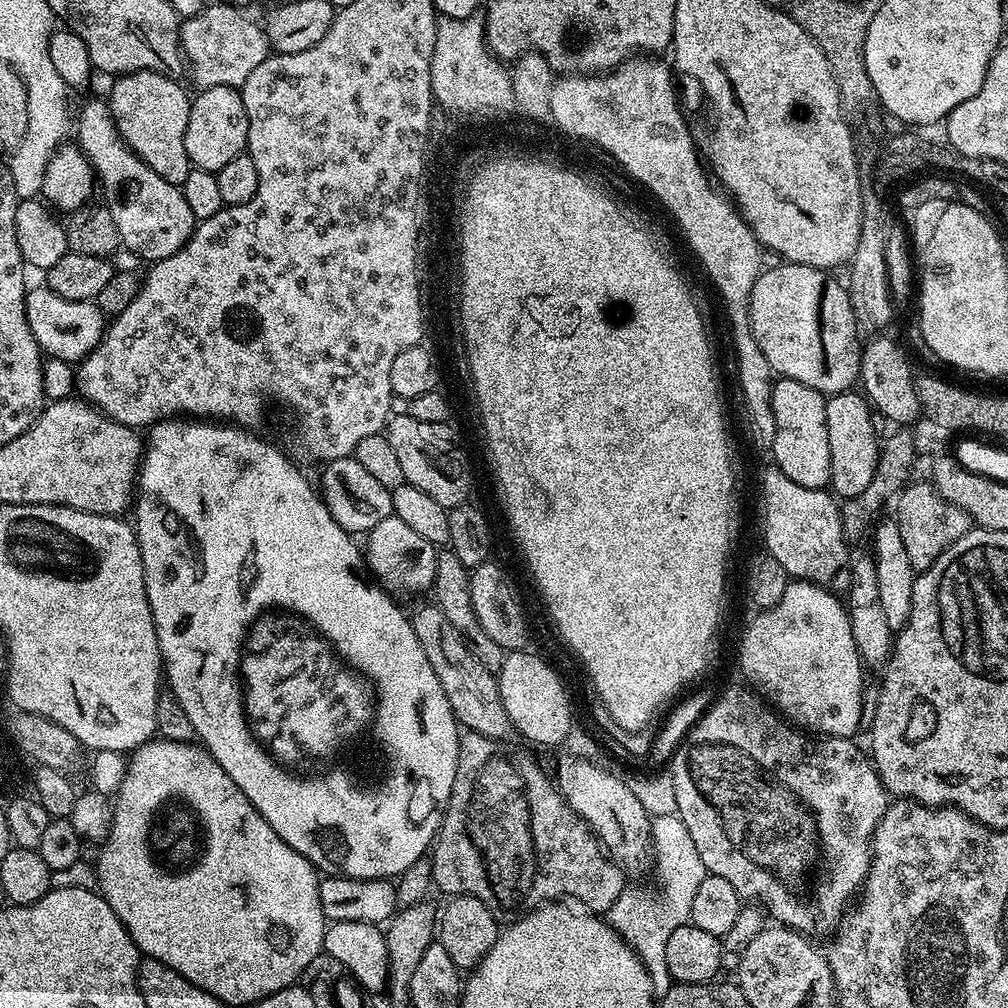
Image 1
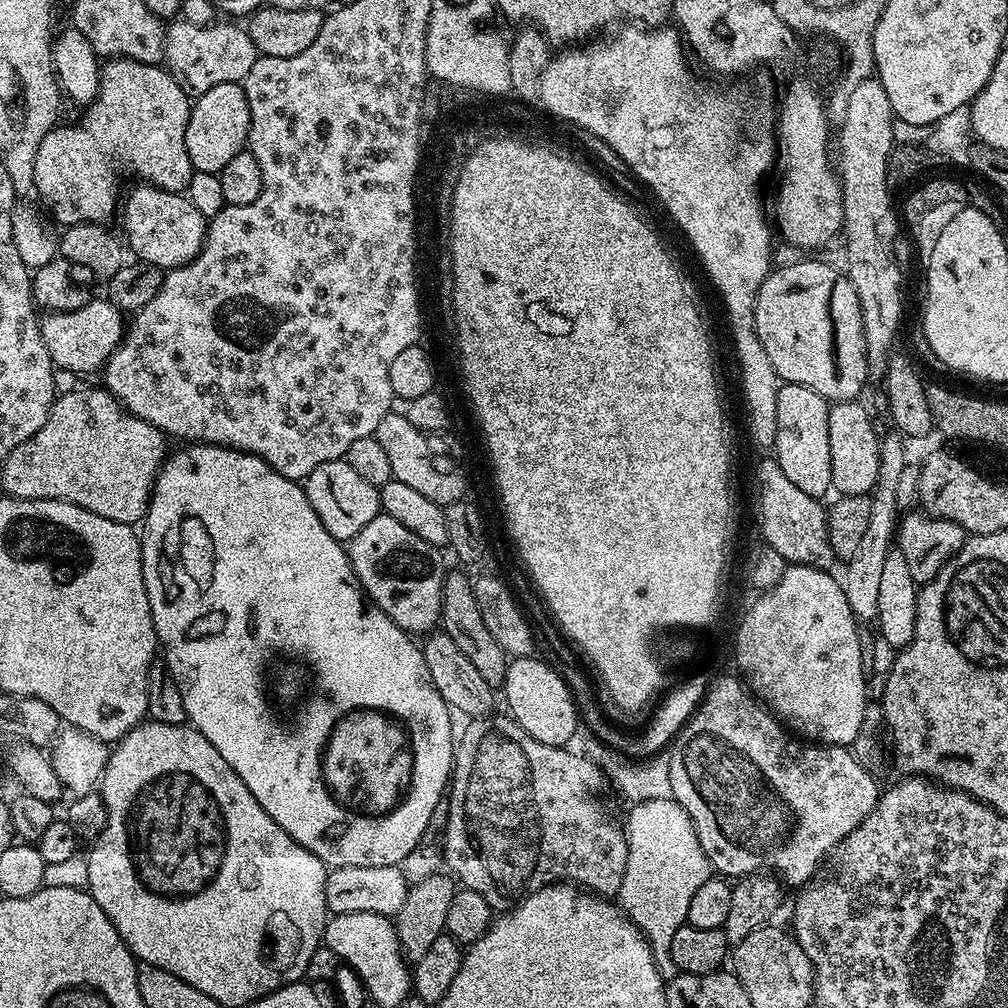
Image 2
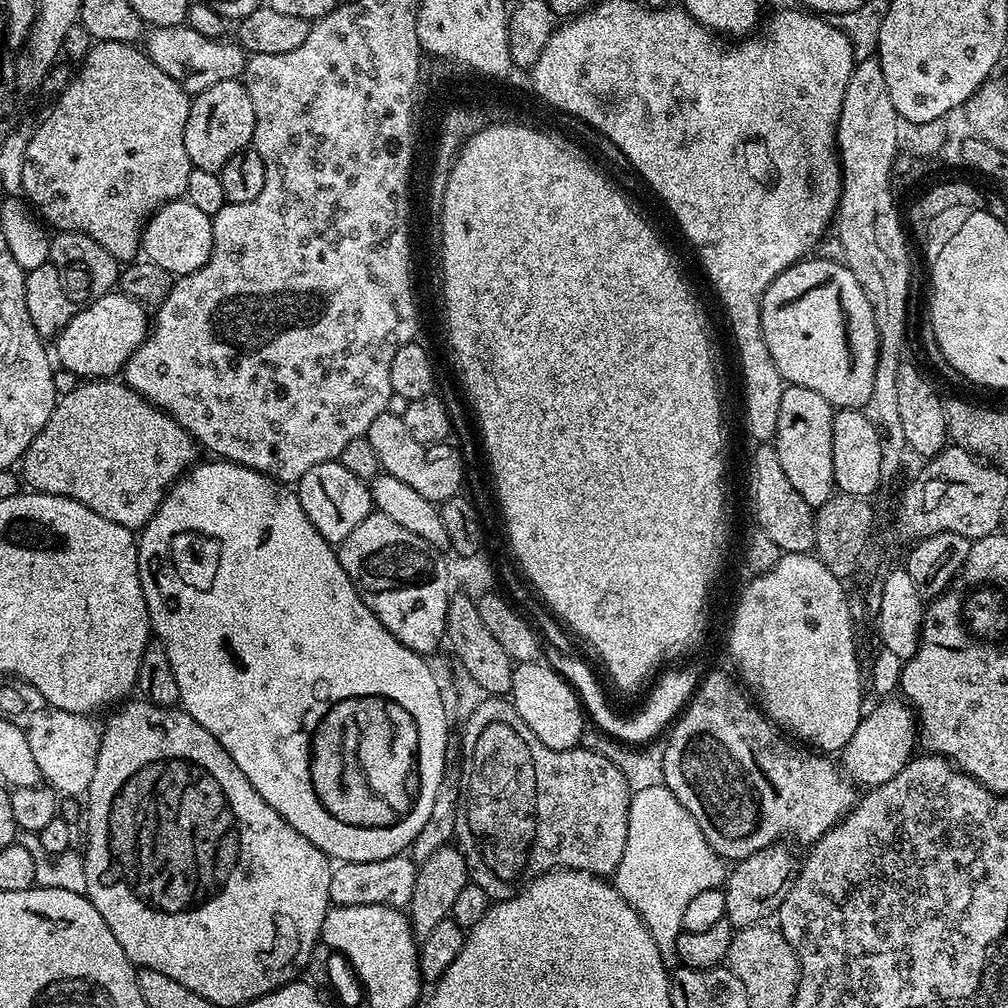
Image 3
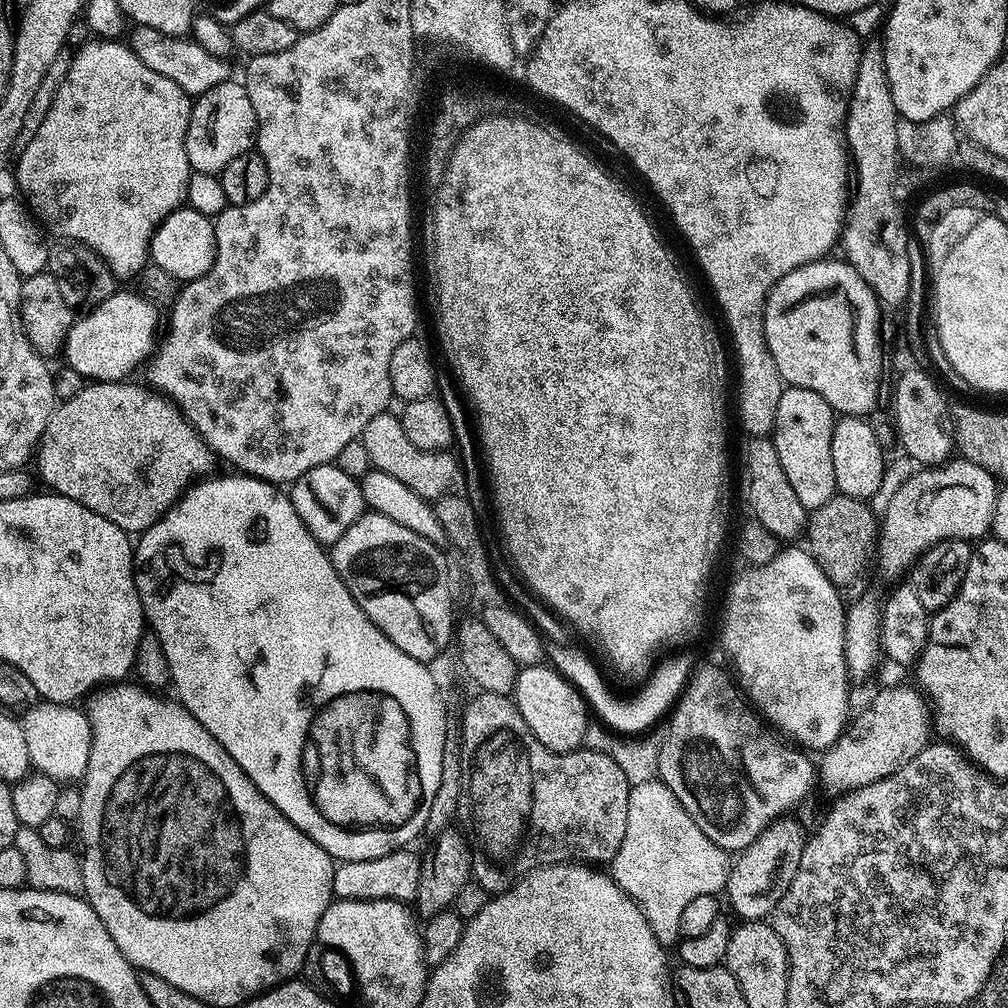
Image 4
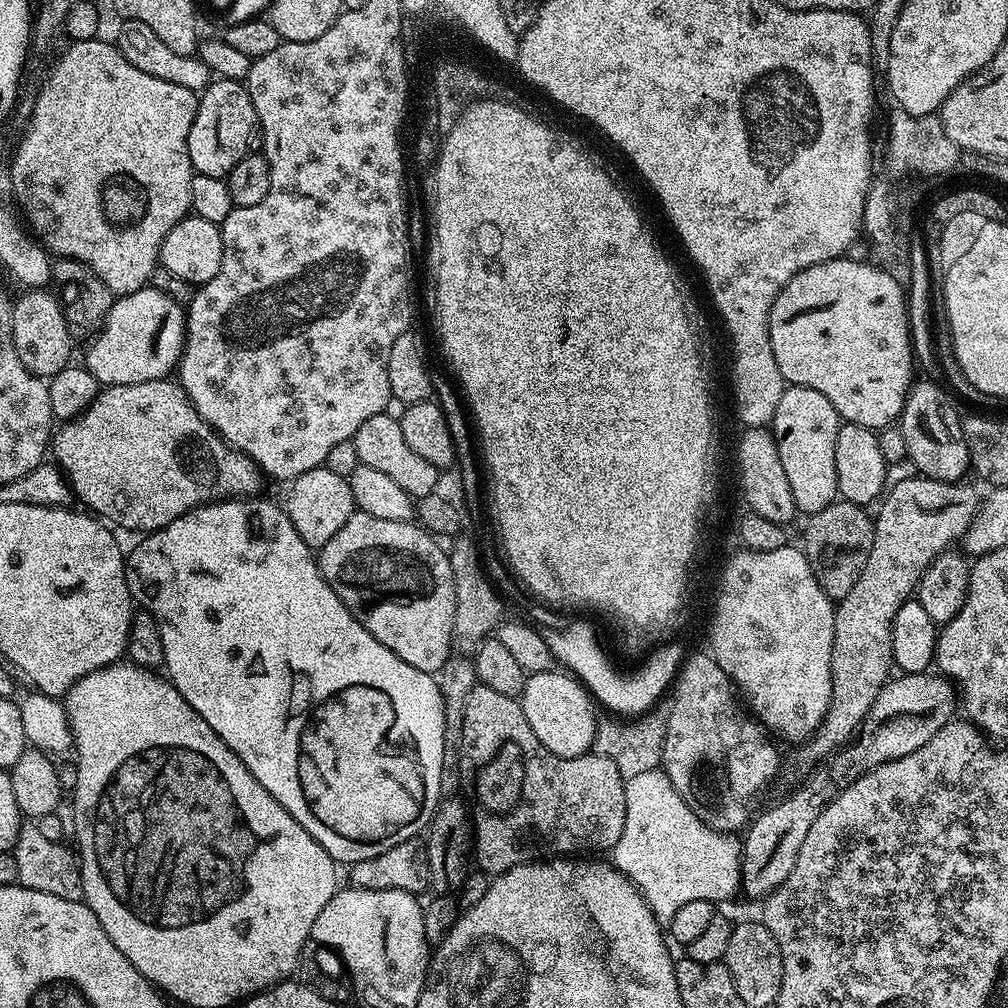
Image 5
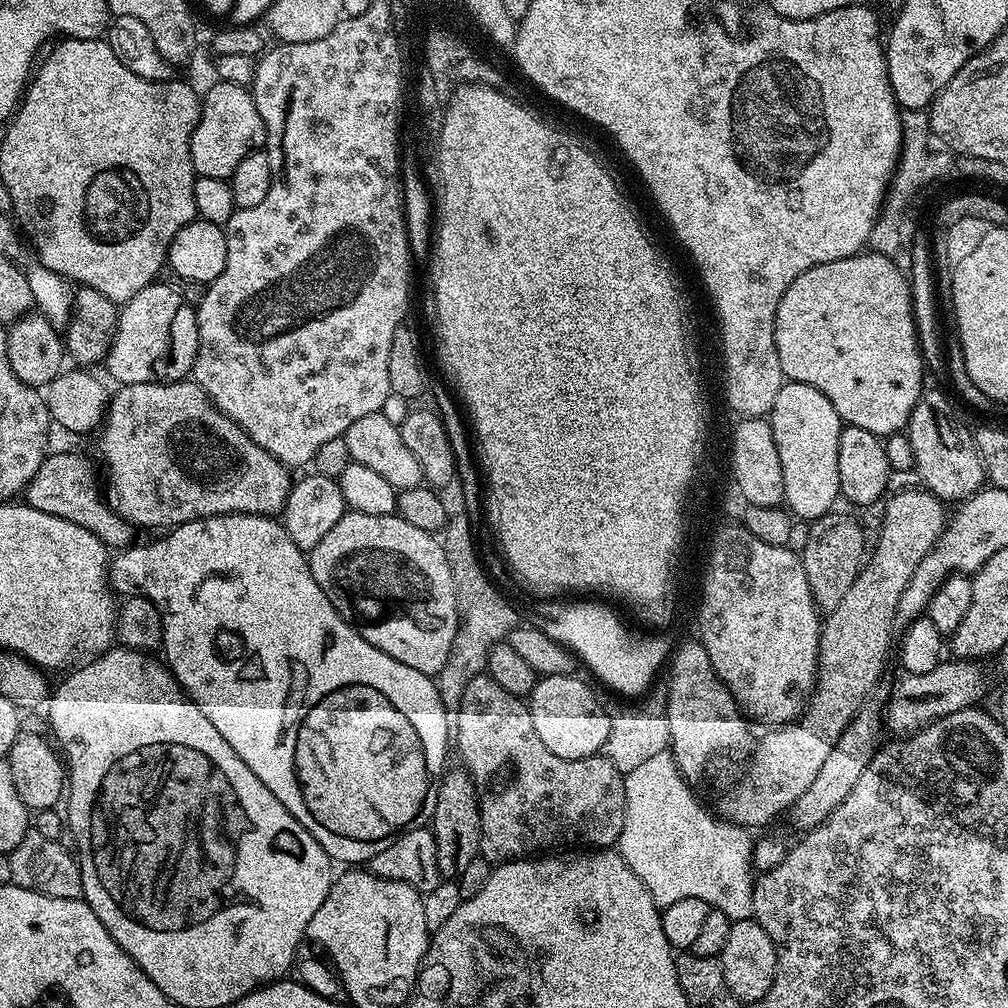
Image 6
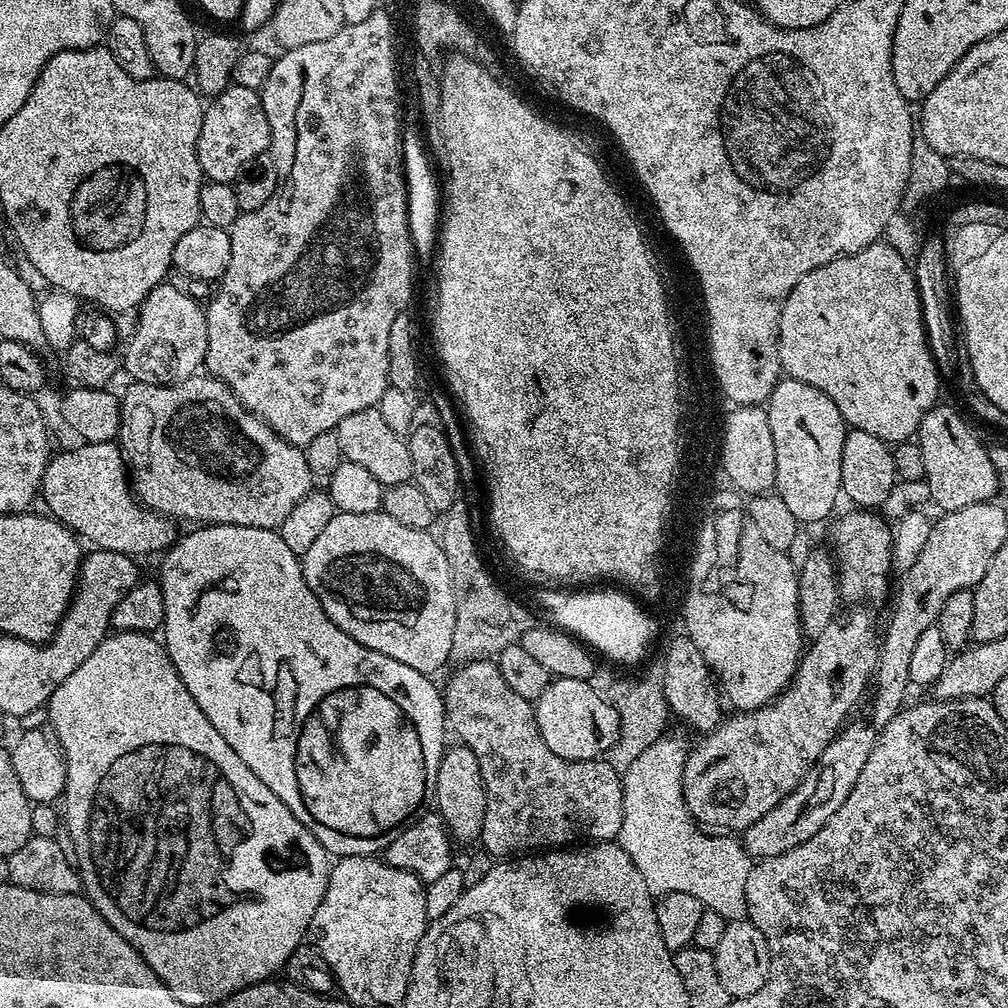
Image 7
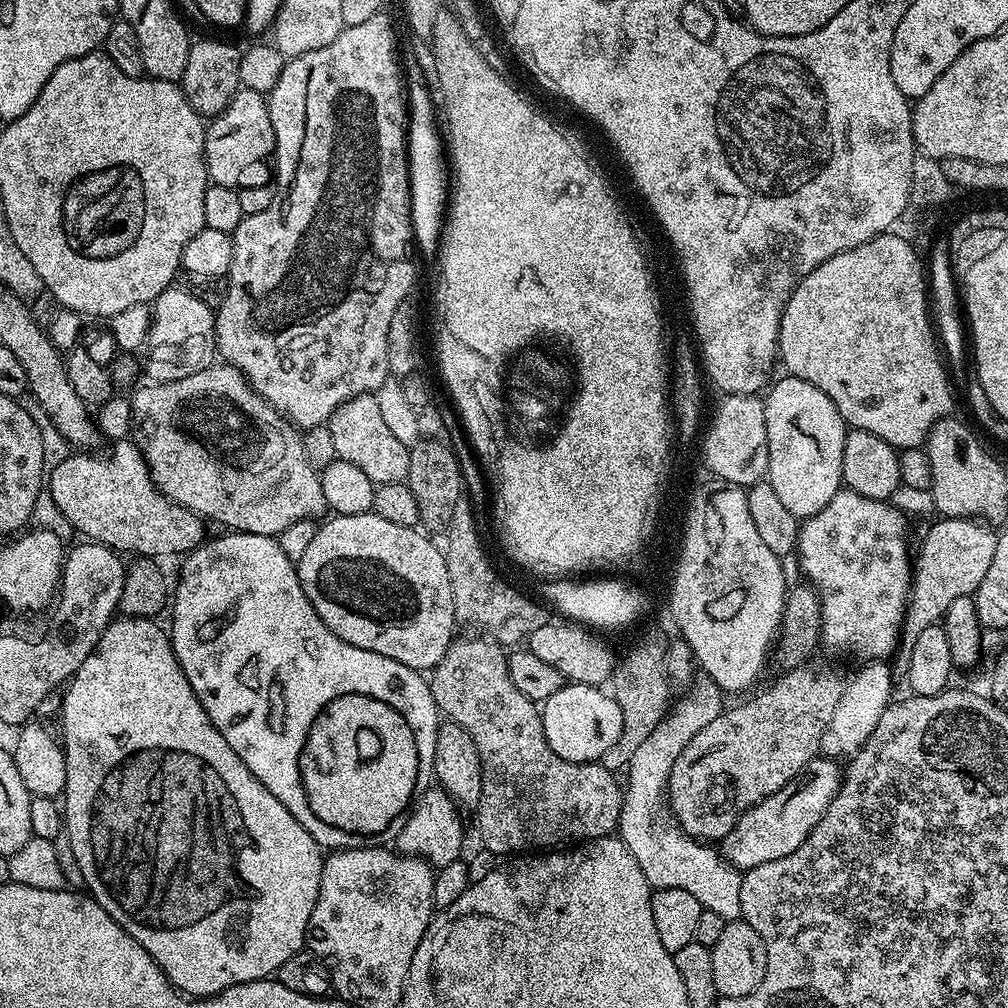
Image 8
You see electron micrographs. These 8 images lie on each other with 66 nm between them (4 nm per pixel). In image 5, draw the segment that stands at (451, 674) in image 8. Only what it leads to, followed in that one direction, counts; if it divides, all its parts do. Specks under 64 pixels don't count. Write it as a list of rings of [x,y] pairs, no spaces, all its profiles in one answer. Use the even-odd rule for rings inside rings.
[[[477,683],[476,687],[470,690],[466,698],[466,710],[464,711],[464,725],[462,726],[462,746],[460,747],[460,779],[463,787],[468,788],[467,799],[470,801],[470,815],[474,829],[474,860],[479,871],[495,878],[506,870],[510,870],[519,864],[533,863],[537,858],[552,857],[564,858],[569,854],[604,854],[607,853],[622,838],[622,826],[626,826],[626,780],[608,757],[595,754],[585,754],[576,757],[575,760],[564,760],[556,756],[542,742],[538,742],[538,734],[530,730],[530,722],[526,722],[524,707],[520,705],[519,699],[515,696],[498,694],[498,690],[490,690],[490,686]]]

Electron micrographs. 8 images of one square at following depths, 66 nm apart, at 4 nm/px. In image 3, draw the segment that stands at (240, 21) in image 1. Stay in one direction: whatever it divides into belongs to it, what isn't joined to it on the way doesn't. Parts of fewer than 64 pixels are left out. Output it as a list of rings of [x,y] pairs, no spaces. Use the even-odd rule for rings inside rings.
[[[181,26],[179,28],[153,28],[147,29],[146,35],[142,40],[143,51],[147,52],[148,57],[178,86],[182,86],[185,92],[195,94],[206,90],[210,86],[215,86],[217,82],[237,79],[243,73],[246,63],[246,53],[239,43],[224,44],[220,40],[211,40],[198,30]]]

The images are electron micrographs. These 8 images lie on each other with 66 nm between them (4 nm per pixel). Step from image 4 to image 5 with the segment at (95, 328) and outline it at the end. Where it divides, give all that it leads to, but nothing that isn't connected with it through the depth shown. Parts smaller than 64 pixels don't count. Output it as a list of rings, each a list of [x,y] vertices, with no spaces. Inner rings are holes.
[[[151,286],[139,288],[137,292],[131,292],[125,296],[116,296],[110,306],[110,314],[104,316],[102,327],[91,337],[92,345],[88,348],[82,360],[83,367],[87,368],[90,374],[94,374],[94,378],[102,386],[111,386],[113,384],[137,384],[138,382],[150,382],[151,380],[162,380],[171,377],[177,371],[180,355],[184,353],[184,333],[186,331],[186,312],[179,302],[173,296],[168,296],[162,290],[158,290]]]

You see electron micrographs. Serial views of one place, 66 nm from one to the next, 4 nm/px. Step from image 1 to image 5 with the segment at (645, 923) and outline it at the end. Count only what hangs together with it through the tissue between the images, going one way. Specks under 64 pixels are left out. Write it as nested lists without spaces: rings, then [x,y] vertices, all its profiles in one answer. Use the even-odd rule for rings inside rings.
[[[659,767],[647,770],[644,774],[635,775],[626,780],[624,789],[626,790],[626,826],[622,826],[622,838],[618,838],[618,842],[610,850],[611,863],[615,864],[616,869],[622,874],[626,874],[626,878],[630,878],[641,894],[644,901],[650,906],[650,910],[654,914],[654,918],[660,925],[666,926],[674,918],[674,913],[686,906],[686,902],[698,902],[699,900],[711,900],[719,902],[719,900],[728,900],[735,892],[741,891],[740,886],[740,850],[741,841],[735,835],[726,832],[716,832],[710,826],[706,826],[706,822],[702,822],[698,818],[698,814],[694,814],[694,810],[690,810],[690,806],[686,806],[686,802],[682,798],[682,794],[678,794],[678,790],[674,790],[674,782],[670,782],[670,778]]]

